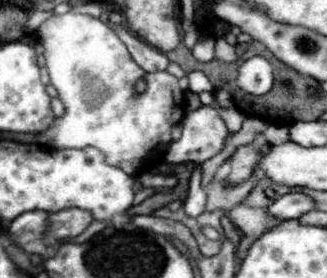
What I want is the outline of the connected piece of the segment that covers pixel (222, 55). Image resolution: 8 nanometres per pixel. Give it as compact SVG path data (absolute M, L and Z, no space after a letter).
M225 37L217 39L217 53L215 53L215 59L219 59L219 61L227 61L227 63L237 61L235 47L233 47L233 45L229 45L229 43L225 41Z

